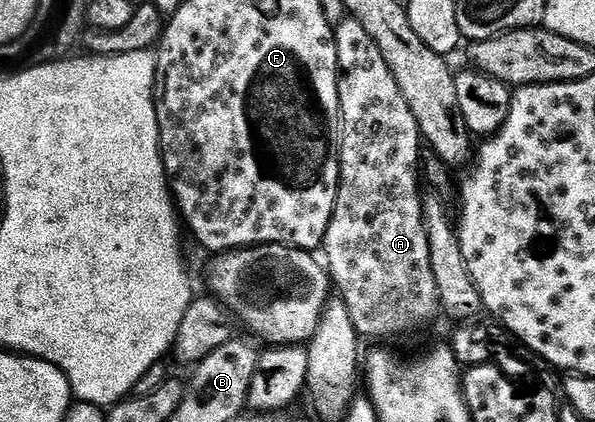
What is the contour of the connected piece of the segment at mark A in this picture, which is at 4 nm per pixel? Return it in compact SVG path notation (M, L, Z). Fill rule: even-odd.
M347 17L334 27L334 44L338 58L338 113L340 116L340 174L338 176L338 196L334 212L328 225L324 252L325 266L336 288L337 294L348 305L348 317L352 317L352 325L363 340L366 339L398 339L401 335L410 335L421 327L426 327L437 315L440 315L436 276L432 273L432 257L428 249L428 233L426 221L422 213L423 196L418 196L418 175L420 179L420 159L418 154L424 151L422 132L418 129L416 117L412 117L412 109L408 109L408 101L404 101L404 93L396 85L396 77L392 77L392 69L388 69L388 61L384 61L384 53L380 53L380 45L368 37L364 25L353 17Z

